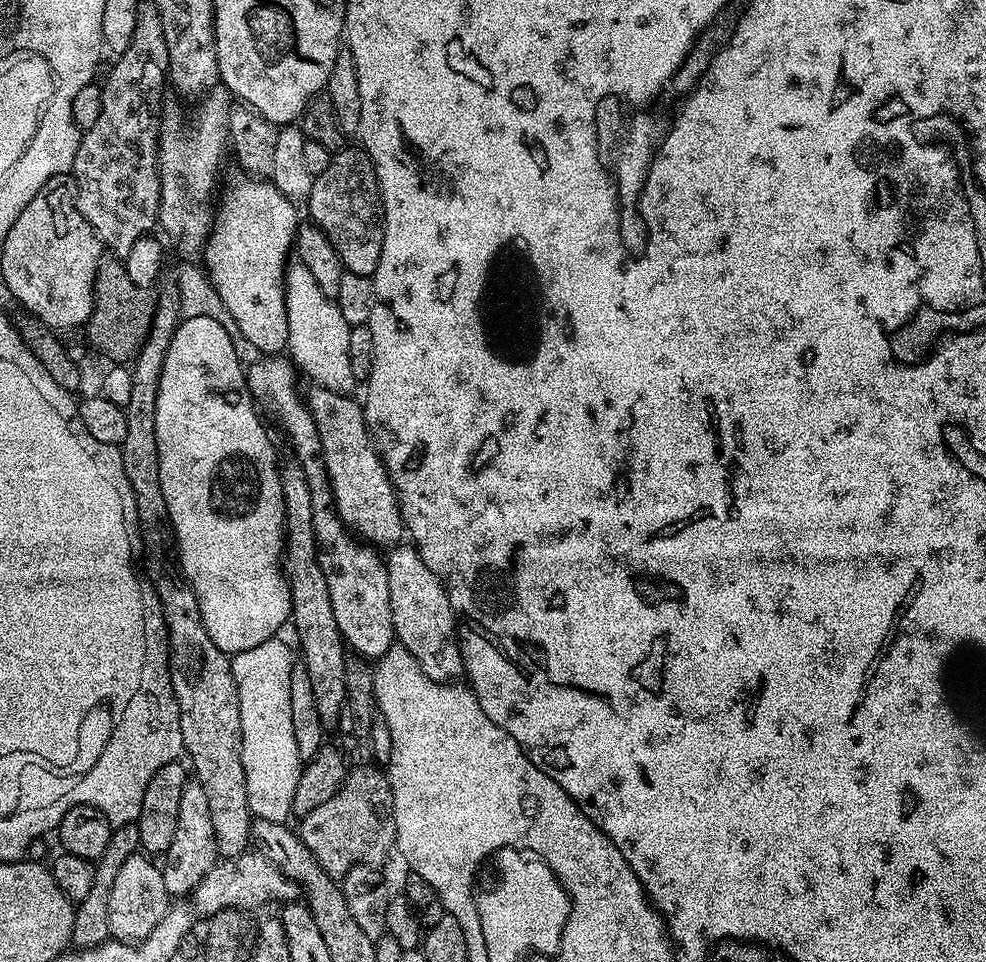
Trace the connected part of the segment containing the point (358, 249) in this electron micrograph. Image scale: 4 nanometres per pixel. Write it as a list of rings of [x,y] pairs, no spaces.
[[[344,146],[332,152],[332,161],[322,174],[315,176],[312,189],[306,198],[308,212],[326,238],[338,250],[345,272],[375,277],[376,267],[382,258],[384,241],[384,203],[380,197],[380,183],[376,168],[363,147]]]

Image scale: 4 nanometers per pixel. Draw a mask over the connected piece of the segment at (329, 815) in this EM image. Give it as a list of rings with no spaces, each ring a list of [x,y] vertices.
[[[360,762],[347,769],[347,776],[344,779],[343,784],[337,790],[332,798],[322,803],[322,806],[318,806],[317,809],[310,810],[302,816],[300,826],[298,825],[299,838],[302,843],[305,844],[307,850],[312,855],[313,859],[316,860],[318,866],[326,872],[326,874],[333,878],[343,878],[343,876],[352,869],[355,864],[371,864],[373,866],[383,865],[383,860],[387,858],[391,852],[394,852],[396,848],[396,819],[394,818],[394,798],[392,797],[392,782],[391,779],[383,767],[377,766],[372,762]]]

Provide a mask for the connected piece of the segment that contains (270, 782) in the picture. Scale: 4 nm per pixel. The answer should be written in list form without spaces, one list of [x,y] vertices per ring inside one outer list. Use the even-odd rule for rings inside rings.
[[[273,638],[231,657],[232,673],[238,690],[242,718],[242,766],[246,774],[248,805],[255,819],[283,824],[293,815],[292,803],[298,787],[302,761],[294,738],[294,721],[290,718],[290,674],[294,657],[280,638]]]

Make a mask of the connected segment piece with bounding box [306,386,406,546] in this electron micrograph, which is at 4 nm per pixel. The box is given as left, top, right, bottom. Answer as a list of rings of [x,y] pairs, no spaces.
[[[312,386],[306,392],[306,403],[320,435],[320,454],[324,468],[328,471],[328,482],[332,486],[334,507],[345,525],[359,533],[369,545],[395,546],[406,536],[406,521],[400,513],[400,498],[396,494],[396,487],[392,485],[385,457],[372,441],[375,439],[368,430],[368,423],[364,421],[363,407],[352,399],[351,395],[331,392],[319,386]]]

